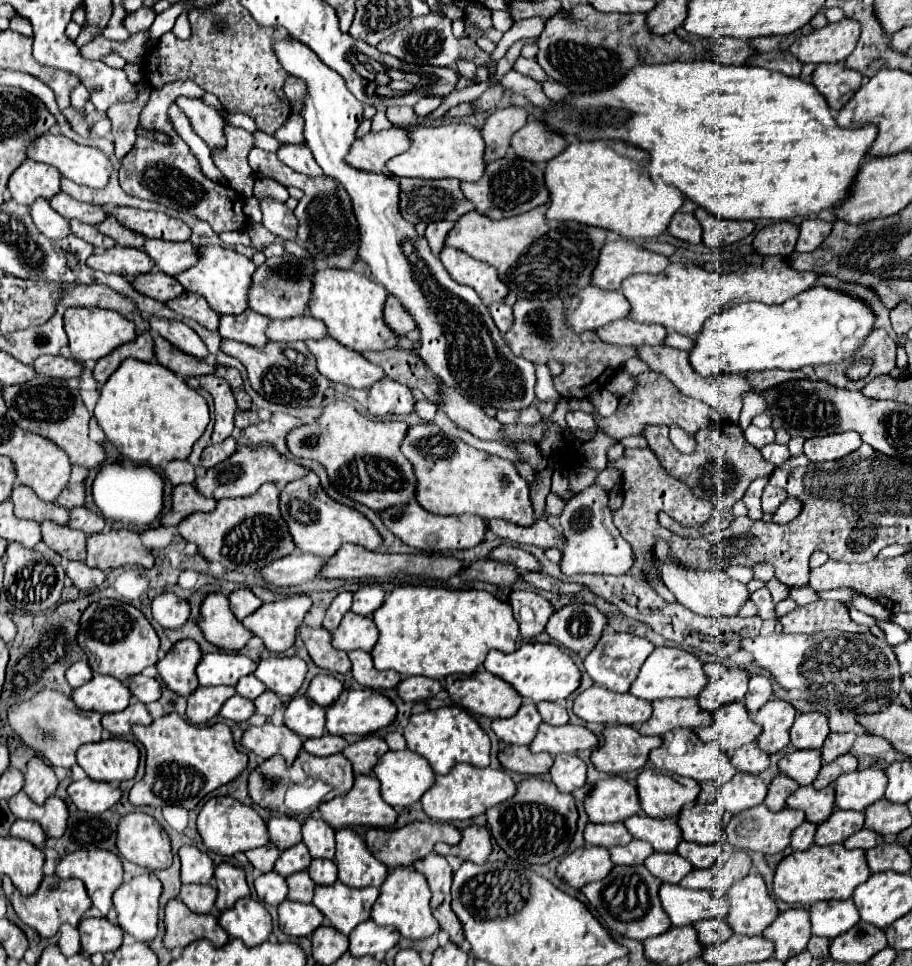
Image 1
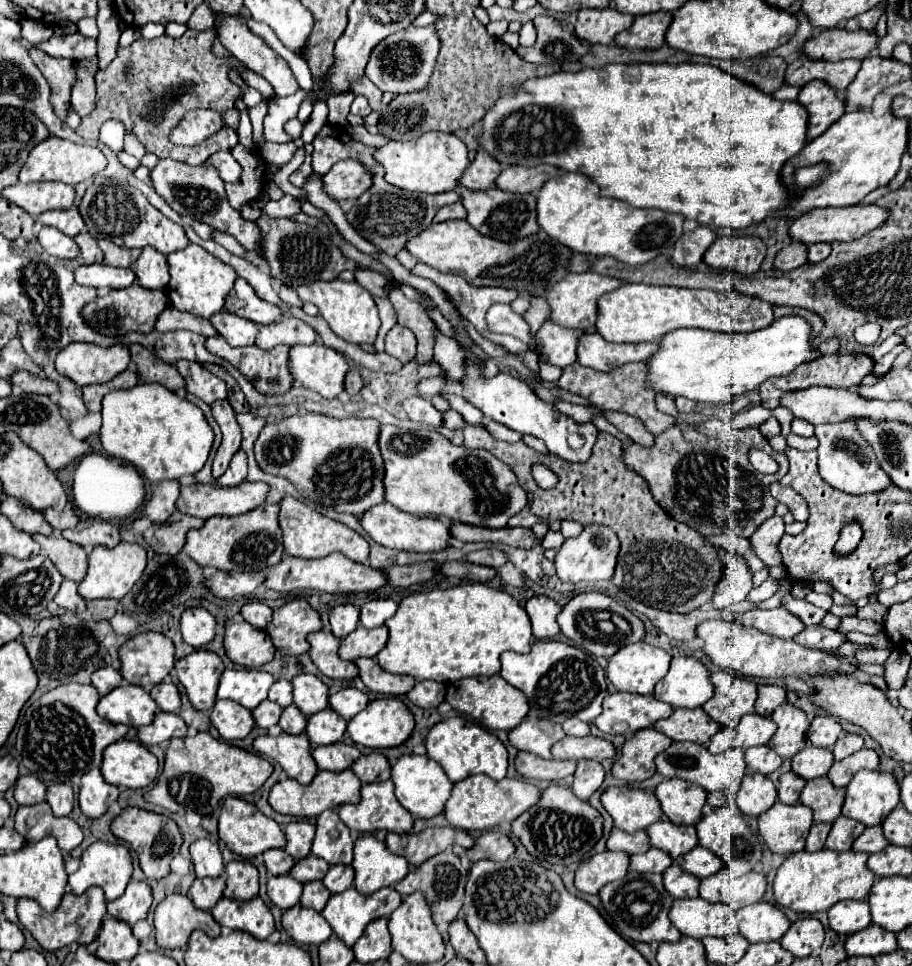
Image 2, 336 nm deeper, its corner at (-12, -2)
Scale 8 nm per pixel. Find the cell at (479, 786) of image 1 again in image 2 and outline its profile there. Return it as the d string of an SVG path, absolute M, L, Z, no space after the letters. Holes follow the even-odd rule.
M468 776L454 784L452 794L444 806L444 814L450 826L454 828L486 830L498 824L512 822L514 818L518 818L518 814L534 806L538 800L540 800L540 790L526 780L512 780L512 778L492 780L488 776Z

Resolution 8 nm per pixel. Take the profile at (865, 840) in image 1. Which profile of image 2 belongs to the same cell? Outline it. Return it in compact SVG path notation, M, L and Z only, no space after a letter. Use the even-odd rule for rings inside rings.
M870 826L866 828L856 840L854 840L854 850L858 852L868 852L868 854L874 854L874 852L880 852L888 846L890 842L884 838L882 834L882 826Z

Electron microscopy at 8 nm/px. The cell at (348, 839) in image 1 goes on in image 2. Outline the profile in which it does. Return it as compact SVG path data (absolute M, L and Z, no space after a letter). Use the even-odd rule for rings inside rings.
M374 834L358 836L354 842L354 888L360 894L372 894L384 886L392 886L408 874L408 862L388 852L386 844Z

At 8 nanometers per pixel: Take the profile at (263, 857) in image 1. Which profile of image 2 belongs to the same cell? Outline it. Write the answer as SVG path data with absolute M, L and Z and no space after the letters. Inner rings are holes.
M274 848L264 852L264 864L272 876L280 876L280 874L288 874L288 870L294 866L294 858L288 856L284 850Z

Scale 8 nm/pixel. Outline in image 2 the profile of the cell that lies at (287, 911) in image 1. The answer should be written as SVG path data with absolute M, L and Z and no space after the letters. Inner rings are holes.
M292 906L282 916L282 926L298 944L322 944L332 936L332 930L324 916L312 908Z

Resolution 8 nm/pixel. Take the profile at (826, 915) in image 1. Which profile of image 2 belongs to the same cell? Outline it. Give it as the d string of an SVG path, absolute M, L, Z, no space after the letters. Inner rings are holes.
M842 900L828 910L828 922L830 922L830 928L840 934L854 934L858 930L864 930L872 922L868 902Z

